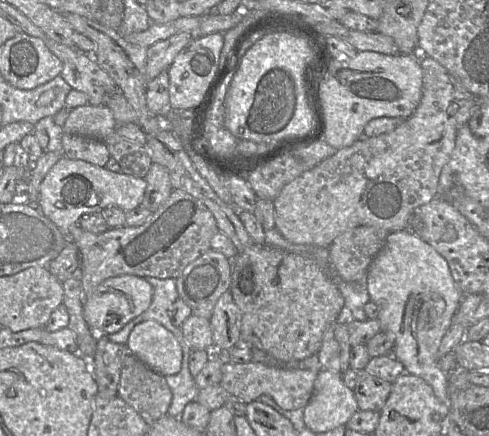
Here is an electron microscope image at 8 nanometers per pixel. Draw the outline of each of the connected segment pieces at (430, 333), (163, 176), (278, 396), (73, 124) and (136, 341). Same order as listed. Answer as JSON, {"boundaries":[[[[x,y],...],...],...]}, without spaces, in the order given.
{"boundaries":[[[[390,232],[383,247],[369,265],[367,289],[370,301],[376,303],[380,309],[379,321],[382,331],[393,341],[392,356],[403,364],[408,374],[418,376],[430,385],[435,396],[448,405],[448,376],[440,369],[438,350],[463,295],[451,275],[445,258],[414,232]]],[[[152,163],[144,179],[147,187],[140,206],[153,213],[167,200],[173,190],[170,176],[164,166]]],[[[260,362],[227,363],[222,367],[222,380],[220,384],[231,395],[236,396],[245,404],[257,399],[262,395],[270,396],[282,409],[296,410],[305,408],[311,399],[314,383],[319,371],[309,369],[283,369],[268,366]]],[[[86,104],[70,110],[63,133],[95,138],[101,141],[114,133],[117,123],[112,110],[106,105]]],[[[155,320],[137,324],[126,347],[151,370],[163,376],[175,375],[182,367],[182,348],[175,336]]]]}

